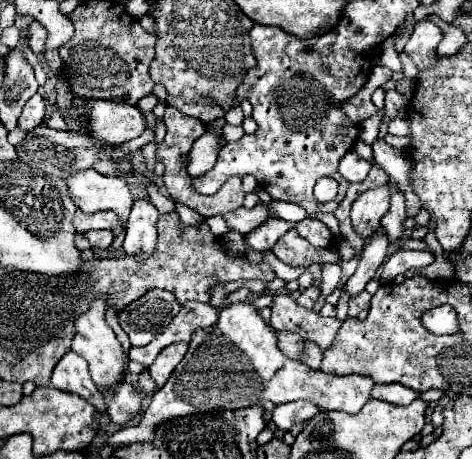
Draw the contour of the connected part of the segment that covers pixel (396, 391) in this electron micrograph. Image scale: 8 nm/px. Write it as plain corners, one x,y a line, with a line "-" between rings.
388,383
388,385
376,385
372,389
372,397
394,405
410,405
418,397
418,393
400,383

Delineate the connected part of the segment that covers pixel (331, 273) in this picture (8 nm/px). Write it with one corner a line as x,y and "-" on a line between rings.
332,263
322,265
322,285
320,285
320,289
322,289
324,297
328,297
336,289
336,285
340,283
340,275
342,275
340,265
336,265
336,263
334,265

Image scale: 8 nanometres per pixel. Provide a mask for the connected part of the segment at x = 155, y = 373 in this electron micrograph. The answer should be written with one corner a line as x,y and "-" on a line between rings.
174,343
174,345
168,345
160,355
158,359
148,367
152,379
156,381
156,387
164,387
164,383
168,381
168,375
174,371
174,367
184,359
188,351
188,343

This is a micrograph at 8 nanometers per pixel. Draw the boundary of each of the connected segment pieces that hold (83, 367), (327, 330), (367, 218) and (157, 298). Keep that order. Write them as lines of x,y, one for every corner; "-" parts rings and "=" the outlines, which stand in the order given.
68,351
58,365
52,371
52,379
50,385
60,389
60,391
68,391
68,393
78,393
84,399
88,399
94,407
96,407
96,415
100,415
100,425
108,425
108,413
106,413
106,403
102,393
96,389
96,385
92,383
90,375
88,375
88,363
74,351
=
274,295
272,303
272,329
294,331
302,339
312,339
326,349
334,340
343,321
336,317
323,317
300,307
290,295
=
382,185
374,191
362,193
352,205
352,225
358,235
364,239
372,237
372,233
380,227
380,219
390,207
388,185
=
150,289
144,297
120,311
118,321
134,347
144,347
178,315
182,305
164,289

